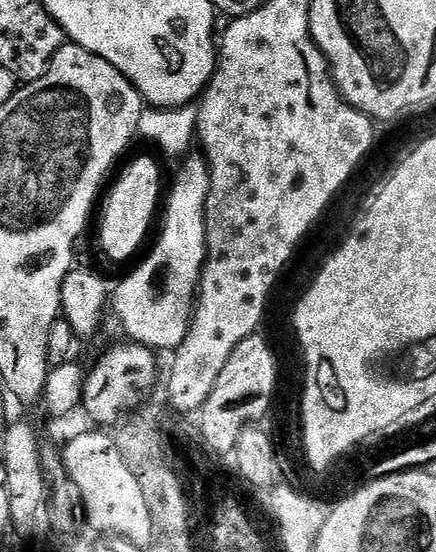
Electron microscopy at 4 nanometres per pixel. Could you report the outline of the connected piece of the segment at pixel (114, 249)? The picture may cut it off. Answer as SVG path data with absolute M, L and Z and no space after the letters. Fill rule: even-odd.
M136 158L120 174L112 191L103 199L100 214L100 246L112 262L124 262L136 253L148 238L148 229L156 218L156 205L161 205L160 166L152 158ZM105 201L105 202L104 202ZM104 206L104 211L103 210ZM140 250L140 251L139 251Z

